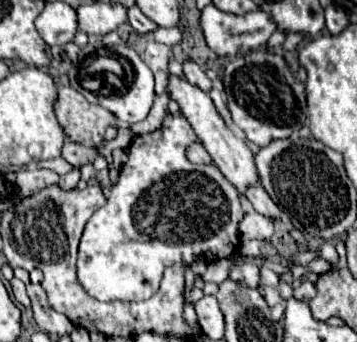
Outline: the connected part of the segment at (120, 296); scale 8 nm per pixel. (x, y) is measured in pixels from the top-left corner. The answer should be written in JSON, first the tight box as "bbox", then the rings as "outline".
{"bbox":[77,111,245,301],"outline":[[[167,111],[165,119],[163,119],[163,125],[151,133],[145,133],[145,135],[137,135],[133,137],[129,149],[127,149],[127,163],[121,167],[119,171],[119,179],[117,183],[111,187],[111,193],[109,193],[109,199],[107,203],[97,209],[93,213],[93,217],[87,221],[85,225],[85,231],[83,231],[83,237],[81,237],[81,243],[79,243],[79,259],[77,259],[77,277],[79,277],[79,283],[85,287],[85,291],[89,295],[93,295],[95,299],[99,301],[143,301],[143,299],[149,299],[157,293],[159,289],[159,283],[161,283],[161,277],[163,277],[163,271],[169,267],[169,265],[175,265],[175,263],[195,263],[195,261],[205,261],[205,263],[211,263],[211,261],[219,261],[219,259],[225,259],[229,255],[233,255],[239,247],[239,231],[237,231],[237,225],[239,221],[243,219],[245,211],[239,203],[239,195],[237,195],[237,189],[217,171],[215,165],[195,165],[187,159],[187,147],[197,143],[197,135],[193,133],[193,127],[189,125],[189,121],[185,119],[183,113],[177,113],[177,115],[171,115]]]}

